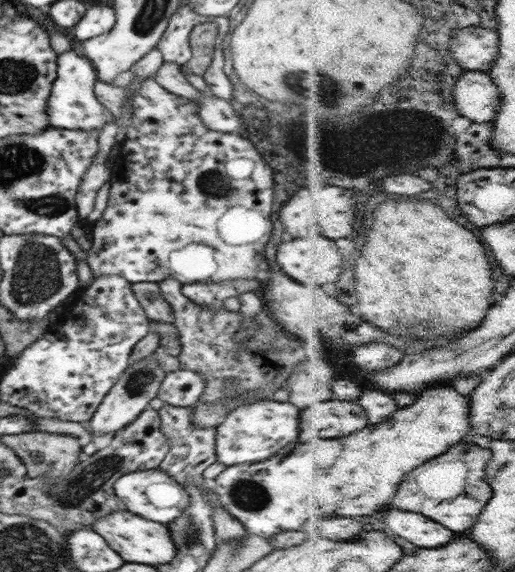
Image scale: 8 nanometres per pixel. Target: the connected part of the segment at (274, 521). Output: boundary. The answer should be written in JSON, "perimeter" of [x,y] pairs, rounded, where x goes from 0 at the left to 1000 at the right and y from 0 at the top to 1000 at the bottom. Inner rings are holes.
{"perimeter":[[[849,675],[849,678],[825,682],[825,685],[814,687],[814,699],[804,708],[790,710],[790,713],[779,712],[775,720],[767,720],[767,727],[759,727],[740,745],[720,745],[720,748],[713,748],[713,752],[705,752],[697,759],[674,762],[674,766],[647,766],[647,769],[619,769],[619,773],[616,769],[604,769],[604,773],[588,773],[588,776],[569,776],[569,783],[565,780],[553,780],[550,787],[542,787],[534,794],[534,801],[526,797],[526,801],[507,808],[443,815],[414,839],[414,857],[423,864],[421,869],[433,879],[433,888],[441,890],[452,904],[472,914],[480,932],[503,934],[503,937],[515,937],[515,941],[518,937],[530,937],[534,934],[534,923],[538,927],[584,927],[588,916],[592,916],[592,909],[631,909],[631,906],[647,906],[647,902],[717,902],[717,899],[728,899],[732,892],[740,892],[740,885],[763,878],[763,871],[771,867],[771,860],[781,853],[783,843],[790,839],[790,834],[806,820],[833,809],[843,801],[868,794],[876,781],[897,773],[897,767],[907,762],[907,755],[918,747],[918,740],[915,740],[915,701],[917,692],[907,696],[903,689],[887,685],[876,675]]]}

